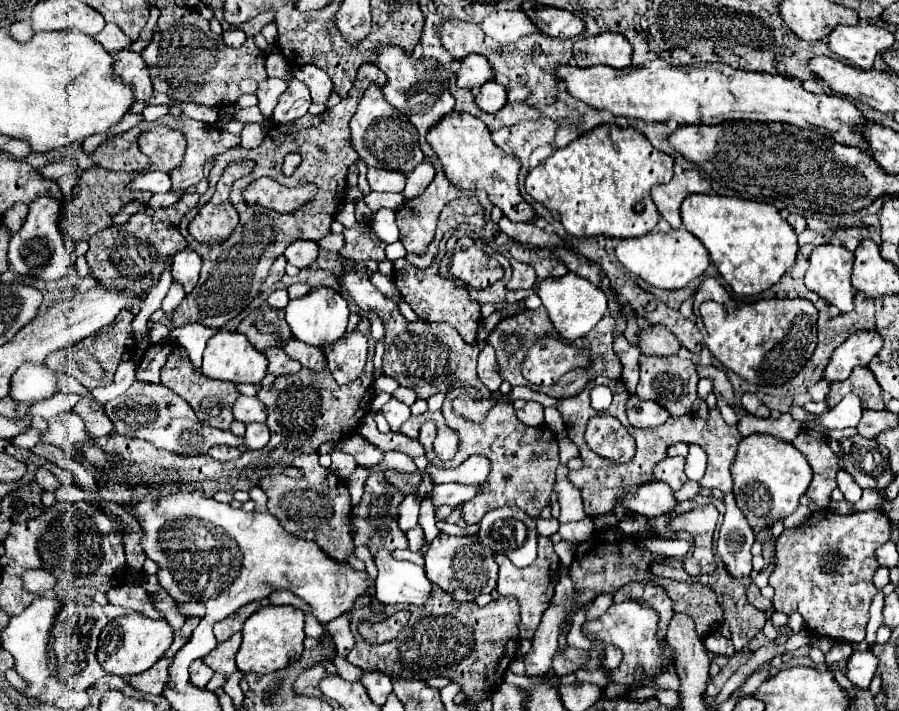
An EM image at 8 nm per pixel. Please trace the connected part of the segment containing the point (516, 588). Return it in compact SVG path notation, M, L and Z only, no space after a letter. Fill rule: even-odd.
M540 537L538 539L538 559L530 565L530 567L516 567L512 565L502 553L494 555L494 561L500 567L498 573L498 587L496 591L500 595L514 595L520 603L520 613L522 613L522 621L520 621L520 637L522 639L532 639L536 633L536 627L540 623L542 613L546 611L546 607L550 605L550 599L554 595L554 587L558 583L558 571L560 571L560 557L554 553L552 549L552 541L548 537Z

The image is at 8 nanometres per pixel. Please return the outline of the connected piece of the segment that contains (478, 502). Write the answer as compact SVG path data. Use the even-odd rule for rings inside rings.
M458 387L458 389L450 391L444 399L442 411L444 411L446 425L460 435L460 445L458 445L456 457L452 461L442 461L434 455L432 443L434 443L434 435L436 435L436 425L432 421L422 425L418 441L424 445L428 459L434 461L438 467L456 467L474 453L486 455L490 459L492 471L490 471L490 477L486 479L486 483L482 485L480 497L474 497L474 499L460 504L462 518L472 525L472 523L478 523L484 513L488 513L492 509L498 509L498 507L518 507L524 513L528 513L530 517L538 517L540 509L550 503L552 485L554 485L554 479L556 479L556 467L560 463L558 461L556 435L550 433L550 429L546 429L546 427L544 429L526 427L516 417L516 411L514 411L512 403L492 405L486 419L480 421L480 423L474 423L474 421L464 419L460 415L454 417L454 413L450 411L450 405L460 395L472 395L474 399L480 399L480 391L468 389L468 387Z

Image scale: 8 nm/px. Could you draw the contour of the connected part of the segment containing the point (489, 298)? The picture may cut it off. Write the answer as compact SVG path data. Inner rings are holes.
M484 244L483 250L488 256L495 256L494 258L500 262L502 268L505 270L504 277L502 280L496 281L496 283L490 285L490 287L482 289L482 291L466 288L468 295L470 295L474 301L478 301L478 303L504 303L504 301L506 301L506 303L512 303L512 301L520 301L520 299L524 299L524 297L526 297L526 291L516 291L516 293L512 293L512 291L506 289L506 283L509 282L512 275L509 261L487 244L486 247Z

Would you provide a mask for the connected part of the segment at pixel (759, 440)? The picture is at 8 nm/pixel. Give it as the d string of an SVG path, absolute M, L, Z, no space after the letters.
M766 433L748 435L740 441L732 465L734 497L738 509L744 513L754 531L768 529L798 509L798 499L806 493L812 475L812 467L794 445Z

